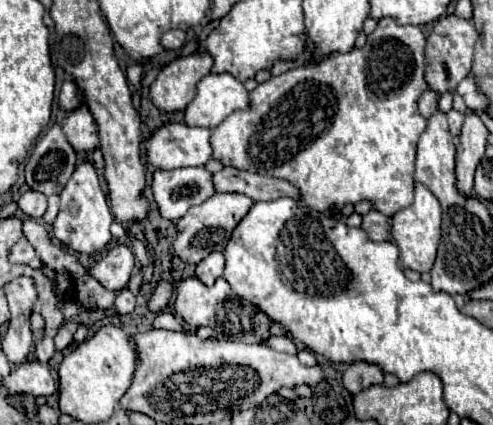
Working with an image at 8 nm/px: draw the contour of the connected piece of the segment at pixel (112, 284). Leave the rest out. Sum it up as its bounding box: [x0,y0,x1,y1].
[89,245,135,291]

